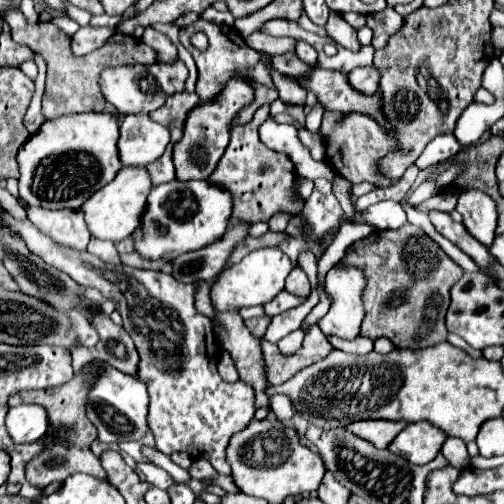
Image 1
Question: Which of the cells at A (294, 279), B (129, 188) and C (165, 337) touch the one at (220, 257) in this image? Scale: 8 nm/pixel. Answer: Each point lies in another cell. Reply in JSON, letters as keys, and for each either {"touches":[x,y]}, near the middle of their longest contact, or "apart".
{"A":"apart","B":"apart","C":{"touches":[181,281]}}

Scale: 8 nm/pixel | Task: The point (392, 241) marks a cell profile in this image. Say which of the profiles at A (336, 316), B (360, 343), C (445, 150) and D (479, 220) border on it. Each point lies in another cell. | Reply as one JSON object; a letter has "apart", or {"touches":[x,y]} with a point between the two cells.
{"A":{"touches":[361,293]},"B":{"touches":[367,337]},"C":"apart","D":"apart"}

